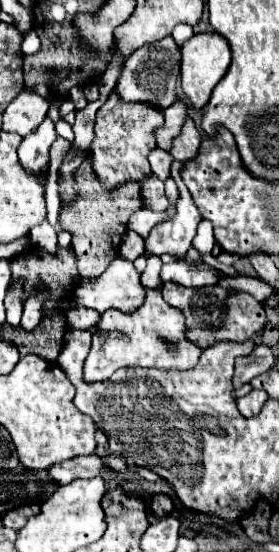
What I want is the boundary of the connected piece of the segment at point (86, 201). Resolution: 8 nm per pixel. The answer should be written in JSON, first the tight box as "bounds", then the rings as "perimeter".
{"bounds":[59,155,141,277],"perimeter":[[[89,155],[81,163],[79,171],[75,171],[75,183],[77,183],[77,197],[73,203],[65,203],[61,207],[59,225],[63,231],[71,233],[71,247],[77,259],[79,275],[81,277],[97,277],[101,275],[111,259],[117,255],[121,239],[127,231],[129,215],[137,209],[141,209],[141,195],[139,195],[139,183],[123,183],[121,187],[115,187],[113,191],[105,191],[101,187],[101,181],[97,175],[93,175],[93,165],[89,163]]]}

